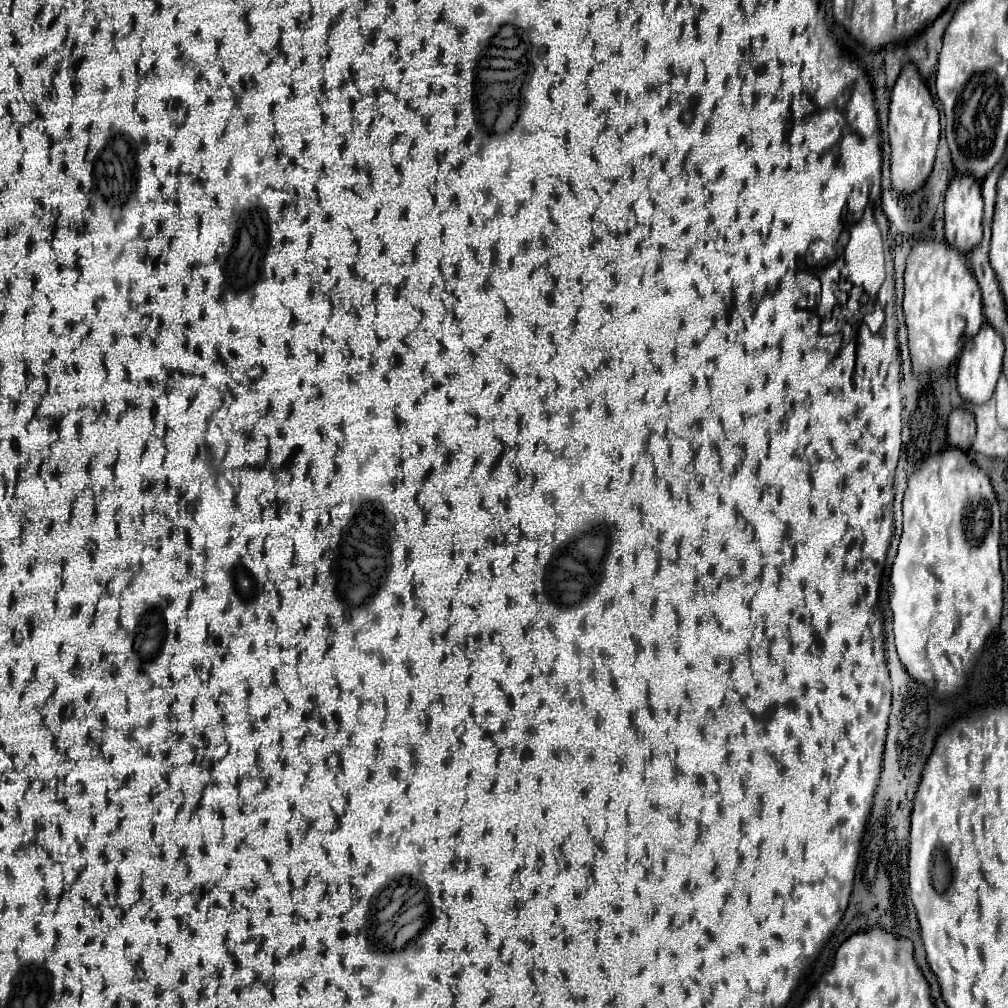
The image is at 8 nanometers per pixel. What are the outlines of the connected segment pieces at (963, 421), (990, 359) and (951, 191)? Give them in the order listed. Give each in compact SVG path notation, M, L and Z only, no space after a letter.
M953 409L947 423L947 441L951 447L957 447L961 451L969 451L973 445L975 435L975 423L973 413L967 409Z
M985 323L981 331L973 339L967 341L965 349L961 351L959 363L957 363L957 385L959 385L959 395L963 401L981 405L993 397L995 385L1003 369L1003 351L1005 351L1003 339L989 323Z
M955 175L945 193L945 243L961 253L981 243L981 187L969 175Z

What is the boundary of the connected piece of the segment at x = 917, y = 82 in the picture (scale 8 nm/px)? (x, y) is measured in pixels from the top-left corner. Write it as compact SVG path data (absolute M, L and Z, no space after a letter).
M905 65L893 93L889 113L889 143L891 143L891 185L899 197L909 197L919 191L933 171L935 151L939 143L939 111L933 97L913 65Z

